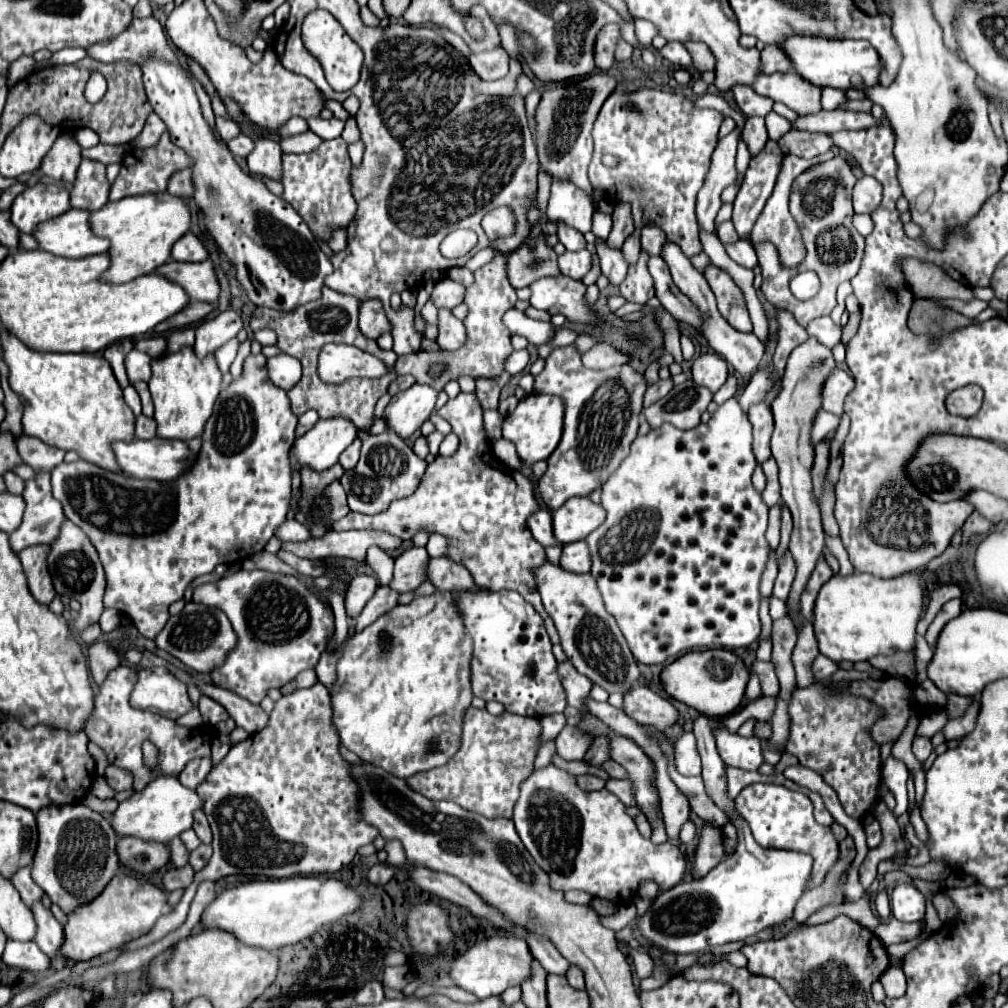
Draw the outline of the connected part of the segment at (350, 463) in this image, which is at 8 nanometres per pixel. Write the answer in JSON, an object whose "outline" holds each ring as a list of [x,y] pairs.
{"outline":[[[356,439],[342,455],[340,455],[340,463],[344,469],[354,469],[356,463],[358,463],[358,457],[360,457],[360,447],[362,447],[362,441]]]}

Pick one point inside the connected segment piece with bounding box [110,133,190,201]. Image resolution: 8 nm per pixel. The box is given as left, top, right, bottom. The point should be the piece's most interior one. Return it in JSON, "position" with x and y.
{"position":[149,173]}

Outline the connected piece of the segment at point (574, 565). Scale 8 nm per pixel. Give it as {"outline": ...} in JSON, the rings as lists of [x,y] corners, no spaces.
{"outline":[[[576,541],[576,543],[564,545],[560,565],[566,571],[572,571],[572,573],[588,573],[590,565],[592,565],[588,543],[586,541]]]}

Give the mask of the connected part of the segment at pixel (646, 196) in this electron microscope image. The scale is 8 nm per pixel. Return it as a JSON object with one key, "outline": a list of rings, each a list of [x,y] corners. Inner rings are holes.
{"outline":[[[640,89],[636,93],[612,93],[602,105],[594,129],[594,157],[588,169],[592,187],[598,187],[606,193],[610,201],[630,201],[632,217],[636,227],[658,225],[664,229],[666,237],[674,241],[686,257],[694,257],[702,251],[698,239],[698,223],[696,223],[696,195],[704,183],[704,177],[710,167],[710,155],[718,141],[718,129],[724,121],[724,115],[714,109],[698,109],[690,99],[676,93],[666,93],[660,89]],[[604,155],[616,155],[620,159],[618,167],[608,169],[602,165]]]}

